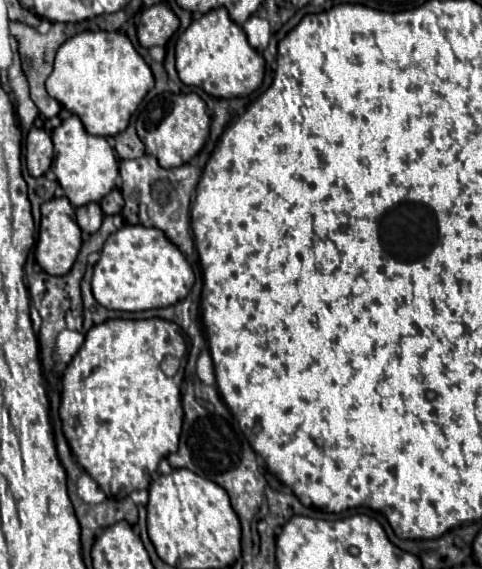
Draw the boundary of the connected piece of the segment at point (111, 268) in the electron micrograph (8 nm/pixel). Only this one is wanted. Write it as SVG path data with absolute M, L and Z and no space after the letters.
M123 225L121 229L111 233L109 239L105 241L101 257L93 271L91 287L95 299L107 309L145 311L145 309L175 305L177 301L185 299L193 287L193 281L195 277L189 261L185 259L185 255L175 243L169 243L169 239L165 239L165 233L161 229L145 227L145 225Z

